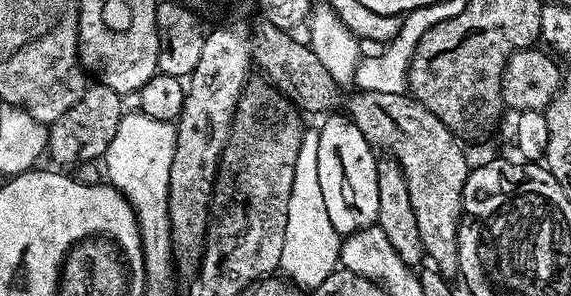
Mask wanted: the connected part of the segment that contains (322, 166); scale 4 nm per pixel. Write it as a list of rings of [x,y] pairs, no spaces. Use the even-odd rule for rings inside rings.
[[[349,117],[330,118],[318,130],[318,155],[316,156],[316,172],[320,172],[320,193],[324,196],[324,208],[328,208],[328,220],[332,220],[332,228],[340,236],[354,234],[375,225],[378,220],[379,197],[376,196],[376,164],[378,158],[368,140],[356,128]]]

